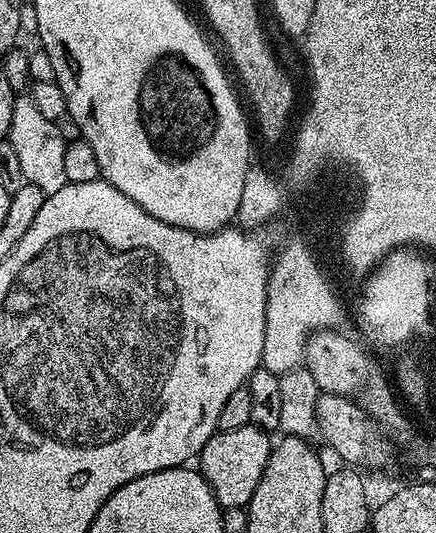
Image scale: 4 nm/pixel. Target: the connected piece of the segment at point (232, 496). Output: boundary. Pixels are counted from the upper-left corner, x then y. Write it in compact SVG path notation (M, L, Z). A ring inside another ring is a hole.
M246 426L228 432L216 431L205 442L197 457L197 471L213 490L220 508L246 508L265 474L273 447L271 439L263 429Z

